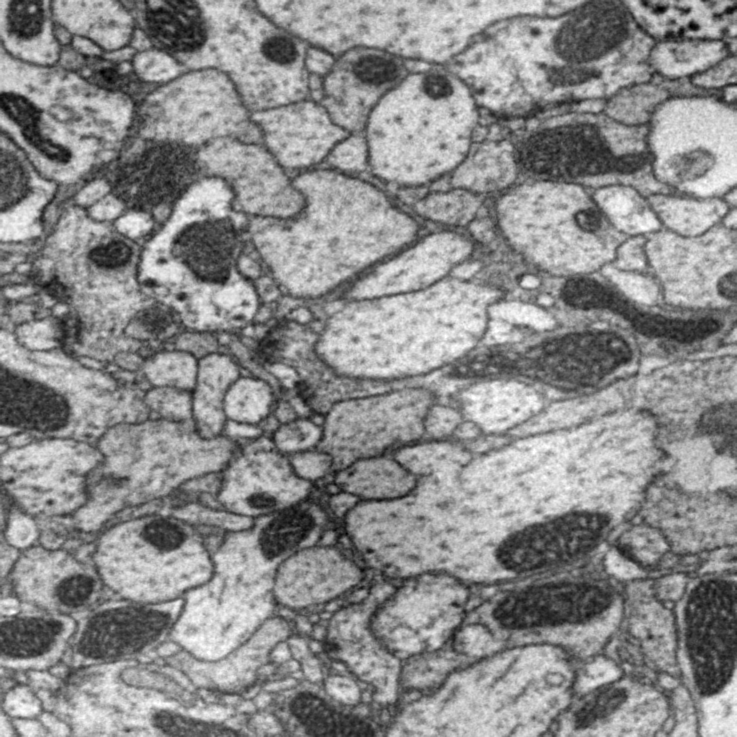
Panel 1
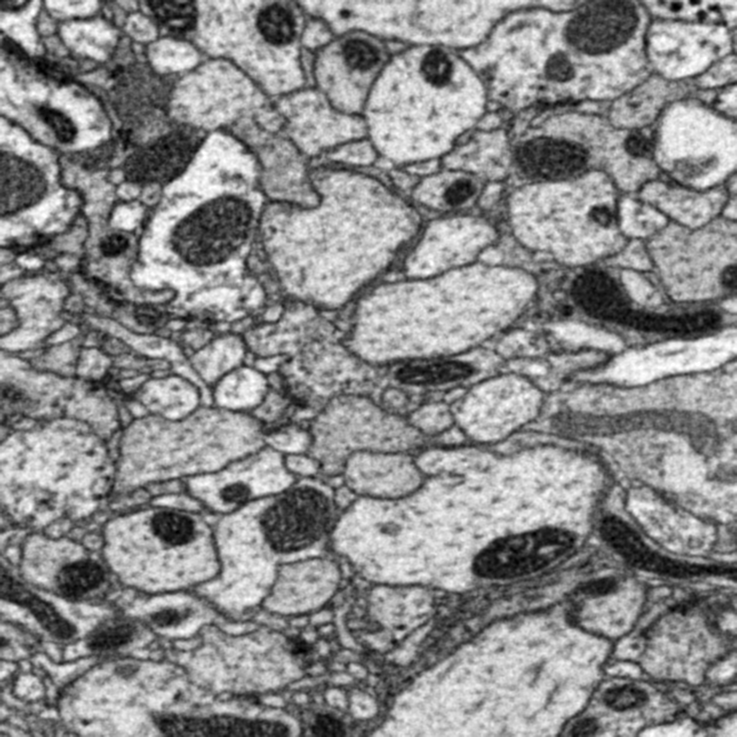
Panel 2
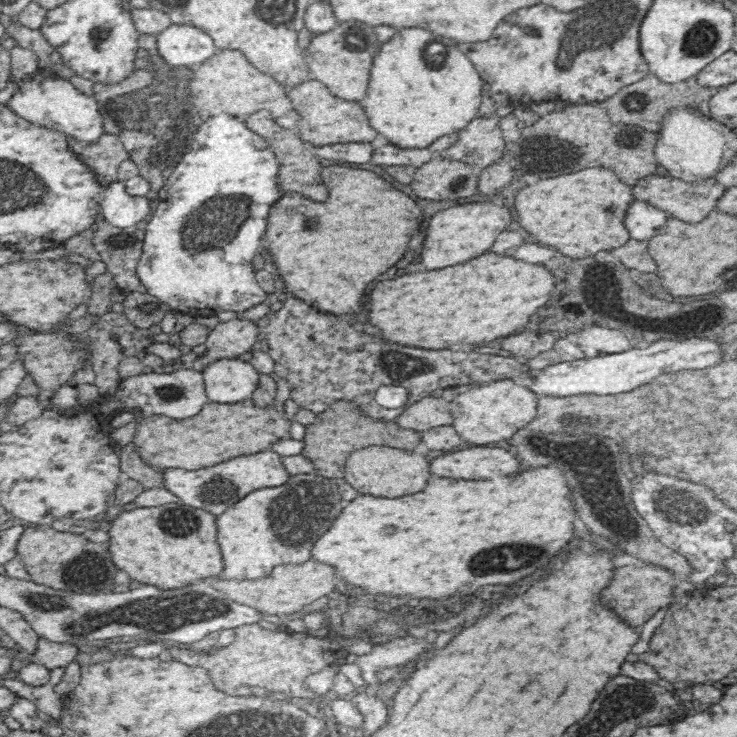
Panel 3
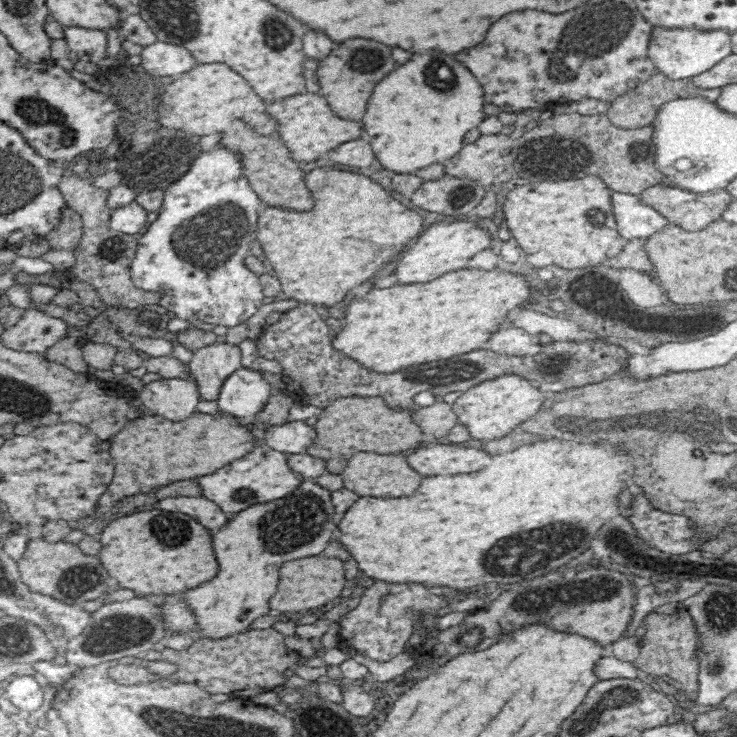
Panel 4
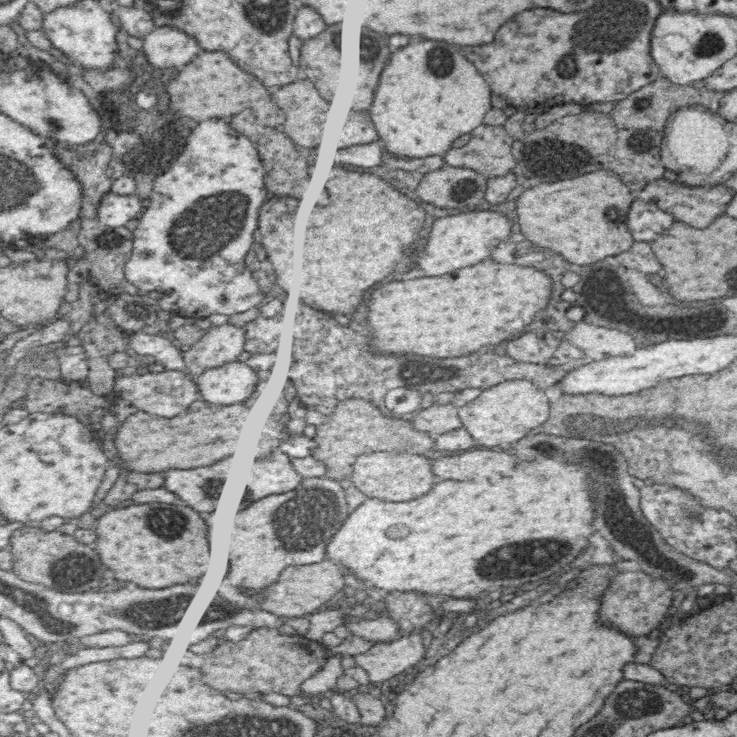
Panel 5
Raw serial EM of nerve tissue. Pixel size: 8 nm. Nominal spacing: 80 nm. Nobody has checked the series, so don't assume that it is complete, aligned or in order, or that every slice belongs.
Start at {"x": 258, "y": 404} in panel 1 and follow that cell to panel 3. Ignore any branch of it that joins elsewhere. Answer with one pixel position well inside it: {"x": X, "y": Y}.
{"x": 233, "y": 381}

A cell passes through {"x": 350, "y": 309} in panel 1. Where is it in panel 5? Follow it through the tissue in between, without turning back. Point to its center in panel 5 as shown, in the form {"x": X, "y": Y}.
{"x": 437, "y": 317}

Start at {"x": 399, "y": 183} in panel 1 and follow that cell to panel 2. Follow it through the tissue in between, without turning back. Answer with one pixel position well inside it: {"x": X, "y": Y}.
{"x": 419, "y": 106}

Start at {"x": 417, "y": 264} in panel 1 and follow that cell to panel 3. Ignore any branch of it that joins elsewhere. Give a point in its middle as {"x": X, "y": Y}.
{"x": 468, "y": 231}

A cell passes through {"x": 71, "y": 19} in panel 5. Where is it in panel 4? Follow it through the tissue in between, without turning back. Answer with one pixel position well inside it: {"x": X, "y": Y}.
{"x": 86, "y": 43}

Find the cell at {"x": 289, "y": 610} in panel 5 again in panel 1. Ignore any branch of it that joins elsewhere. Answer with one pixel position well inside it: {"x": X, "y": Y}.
{"x": 318, "y": 574}

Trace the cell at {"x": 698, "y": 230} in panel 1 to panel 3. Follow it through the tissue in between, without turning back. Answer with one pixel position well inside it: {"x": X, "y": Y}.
{"x": 694, "y": 201}

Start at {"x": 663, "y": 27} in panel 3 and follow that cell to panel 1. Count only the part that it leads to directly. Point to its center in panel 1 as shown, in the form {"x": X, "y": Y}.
{"x": 674, "y": 59}

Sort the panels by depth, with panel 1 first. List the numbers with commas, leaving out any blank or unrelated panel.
1, 4, 2, 5, 3

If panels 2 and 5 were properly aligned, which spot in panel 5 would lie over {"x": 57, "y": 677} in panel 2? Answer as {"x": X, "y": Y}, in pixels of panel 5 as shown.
{"x": 47, "y": 674}

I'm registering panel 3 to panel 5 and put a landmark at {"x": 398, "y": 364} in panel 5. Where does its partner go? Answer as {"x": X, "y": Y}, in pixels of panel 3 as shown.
{"x": 390, "y": 361}

